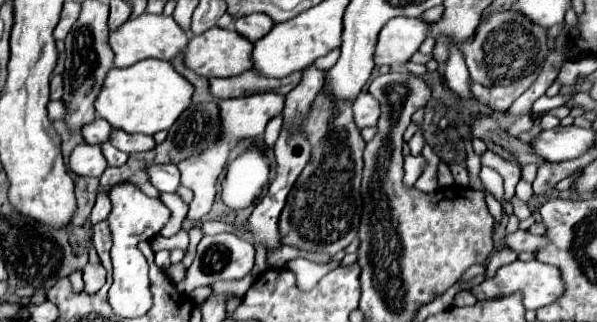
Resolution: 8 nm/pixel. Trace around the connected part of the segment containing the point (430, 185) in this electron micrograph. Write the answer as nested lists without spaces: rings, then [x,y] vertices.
[[[427,143],[423,147],[423,156],[427,158],[427,168],[425,172],[421,174],[421,178],[415,182],[415,188],[423,190],[423,192],[435,192],[439,186],[437,186],[437,164],[441,162],[437,158],[437,154],[433,152],[433,148]]]

